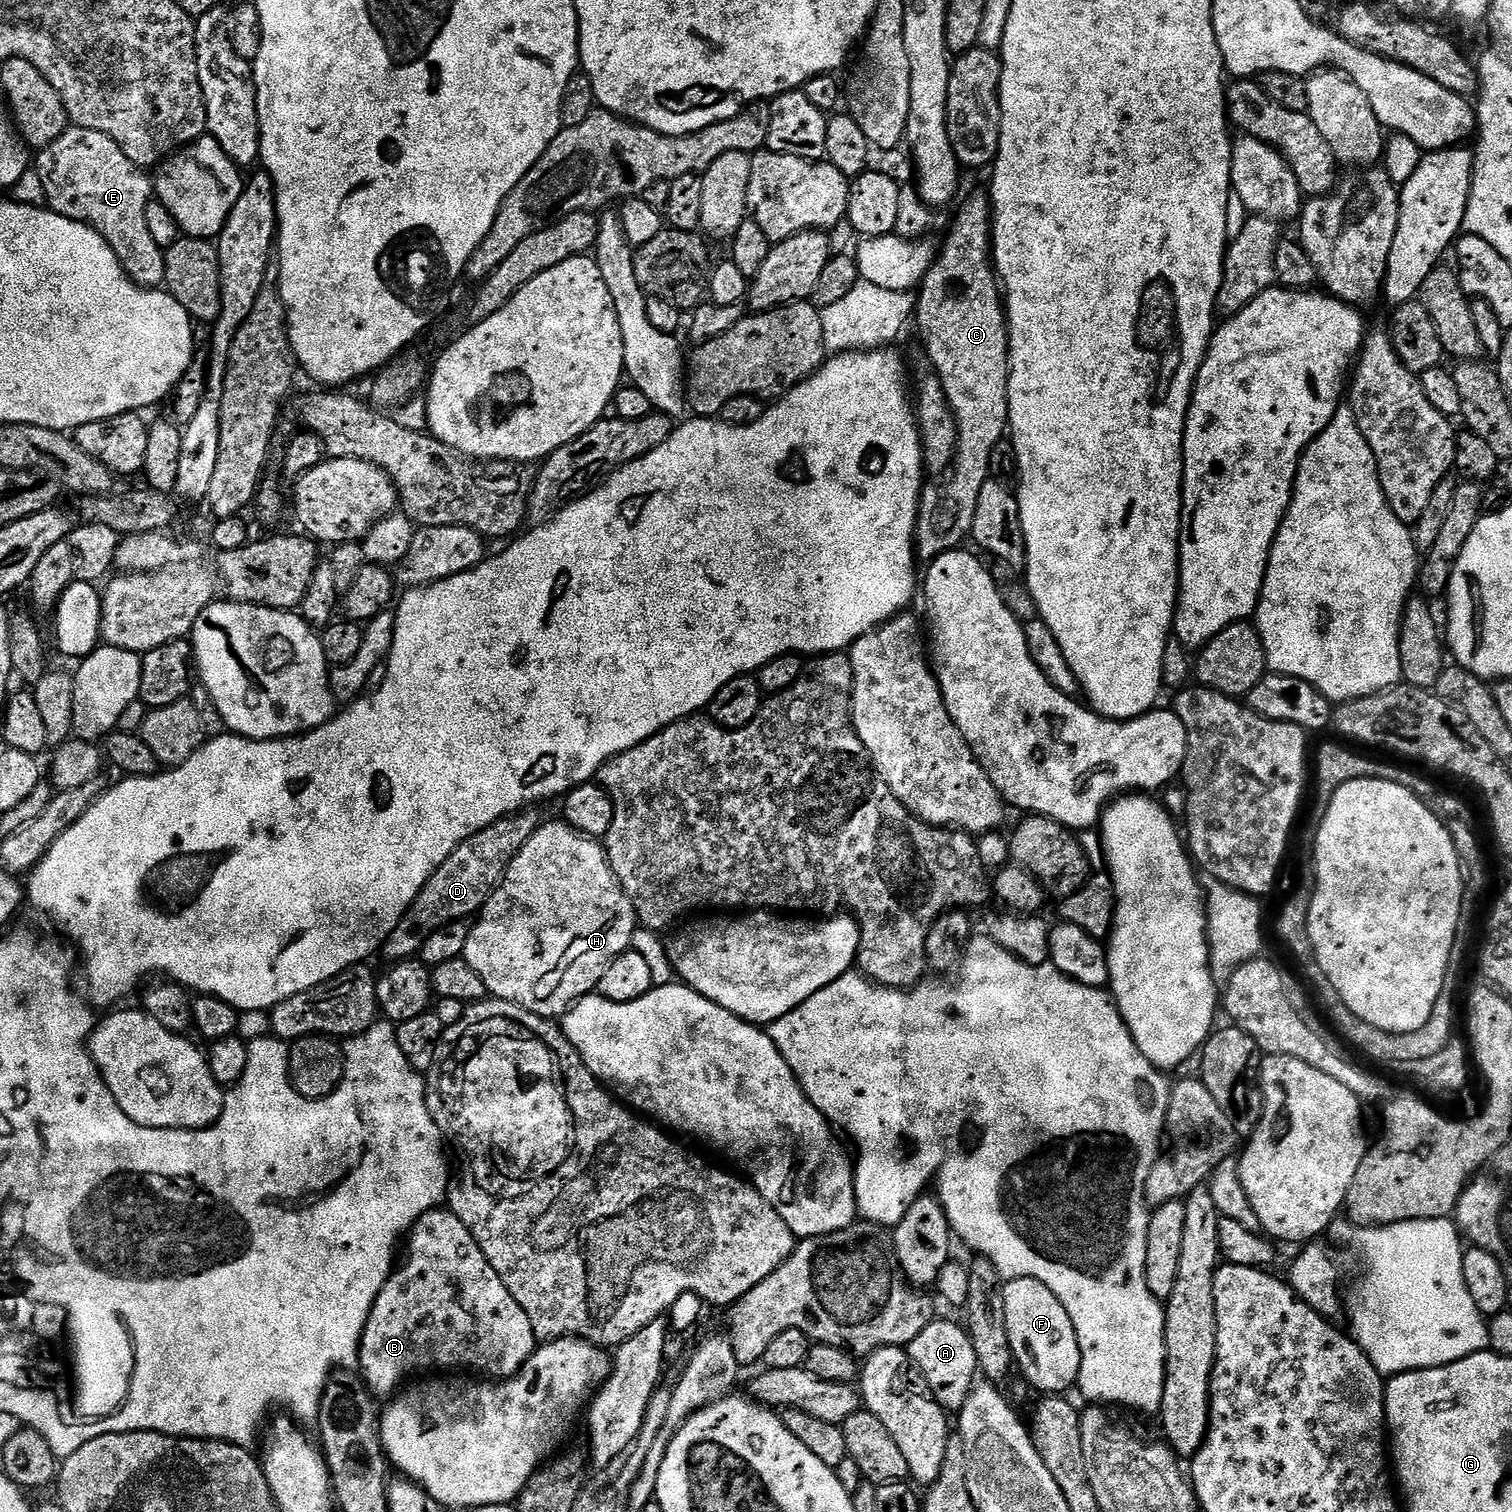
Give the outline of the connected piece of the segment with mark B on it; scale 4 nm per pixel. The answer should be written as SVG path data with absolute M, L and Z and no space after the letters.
M433 1210L412 1227L407 1239L408 1253L382 1286L361 1334L358 1372L364 1387L373 1397L388 1398L411 1372L423 1368L477 1368L489 1372L492 1378L514 1375L532 1357L538 1341L526 1310L514 1302L468 1227L451 1210Z

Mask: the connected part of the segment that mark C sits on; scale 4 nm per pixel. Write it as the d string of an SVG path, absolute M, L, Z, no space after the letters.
M987 191L976 192L973 196L968 196L964 200L964 205L956 212L956 217L952 220L952 229L948 232L948 237L944 240L944 245L939 245L936 261L930 266L923 284L918 289L916 298L916 311L914 313L914 324L920 327L920 336L924 339L924 348L928 351L928 356L932 359L931 367L940 375L940 381L944 387L944 393L948 399L948 405L952 408L956 416L956 425L960 431L960 446L956 452L956 459L950 471L943 477L941 484L929 483L920 493L920 513L916 519L916 555L921 561L931 562L942 554L959 549L960 544L972 535L974 526L974 510L978 506L978 494L982 486L989 480L990 454L994 446L998 446L1005 439L1009 431L1008 426L1008 314L1004 311L1004 298L1002 295L1002 285L997 277L995 267L992 262L992 205Z

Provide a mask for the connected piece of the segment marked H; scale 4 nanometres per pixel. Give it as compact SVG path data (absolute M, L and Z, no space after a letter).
M557 822L557 824L541 823L540 829L530 838L530 842L526 842L522 846L522 850L518 850L518 854L510 862L506 874L500 879L500 885L492 889L492 895L488 897L484 907L480 909L474 923L469 927L466 950L462 959L477 972L478 978L482 978L482 982L486 982L489 997L505 1000L518 1005L520 1008L530 1010L534 1014L549 1018L563 1017L564 1013L581 996L593 995L599 989L602 974L606 974L610 962L614 962L614 958L618 958L633 947L632 935L635 934L636 928L638 929L636 911L632 909L630 898L622 890L622 886L610 866L603 843L599 839L575 832L569 824L563 822Z

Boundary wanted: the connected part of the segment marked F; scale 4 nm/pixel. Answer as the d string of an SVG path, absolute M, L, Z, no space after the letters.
M1034 1278L1010 1280L1004 1284L1006 1330L1010 1334L1012 1358L1018 1372L1040 1394L1064 1394L1080 1379L1080 1347L1070 1314L1042 1282Z

